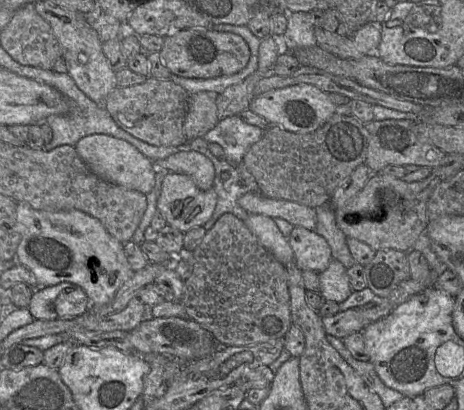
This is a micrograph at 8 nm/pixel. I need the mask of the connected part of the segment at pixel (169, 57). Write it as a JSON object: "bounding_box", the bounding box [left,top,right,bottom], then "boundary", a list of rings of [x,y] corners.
{"bounding_box":[160,28,251,79],"boundary":[[[190,28],[164,37],[160,57],[172,75],[208,79],[232,75],[243,70],[251,57],[250,48],[241,36],[206,28]]]}

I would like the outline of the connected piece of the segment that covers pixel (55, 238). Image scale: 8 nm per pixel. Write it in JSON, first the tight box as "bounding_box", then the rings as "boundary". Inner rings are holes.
{"bounding_box":[14,203,134,305],"boundary":[[[17,203],[16,219],[20,242],[14,260],[34,274],[37,288],[70,282],[86,293],[91,305],[104,305],[134,274],[124,244],[85,212],[35,210],[27,203]]]}

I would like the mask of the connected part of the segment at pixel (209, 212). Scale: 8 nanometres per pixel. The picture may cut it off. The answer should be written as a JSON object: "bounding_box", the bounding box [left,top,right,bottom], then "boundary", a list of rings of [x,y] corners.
{"bounding_box":[157,172,217,233],"boundary":[[[170,172],[162,180],[157,210],[166,219],[167,225],[186,233],[193,228],[204,226],[212,217],[216,204],[217,194],[214,188],[201,190],[191,177]]]}

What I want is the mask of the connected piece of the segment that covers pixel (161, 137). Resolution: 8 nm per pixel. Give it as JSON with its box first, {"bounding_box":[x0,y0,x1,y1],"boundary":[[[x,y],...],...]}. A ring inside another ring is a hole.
{"bounding_box":[102,77,188,146],"boundary":[[[147,77],[138,85],[116,87],[102,106],[120,128],[135,138],[154,146],[179,146],[187,142],[183,125],[188,102],[187,92],[171,79]]]}

